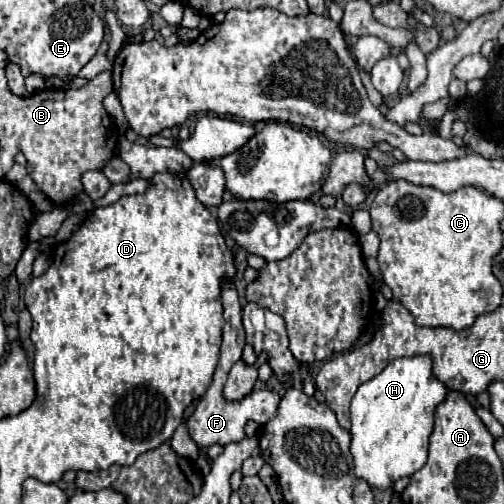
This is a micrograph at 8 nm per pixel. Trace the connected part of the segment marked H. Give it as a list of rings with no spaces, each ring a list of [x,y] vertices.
[[[413,356],[397,358],[389,362],[383,372],[379,372],[369,382],[361,384],[351,400],[351,454],[353,470],[357,478],[363,478],[373,488],[389,488],[397,478],[411,476],[425,466],[429,436],[433,432],[435,408],[445,400],[449,388],[439,382],[431,372],[431,356]]]

